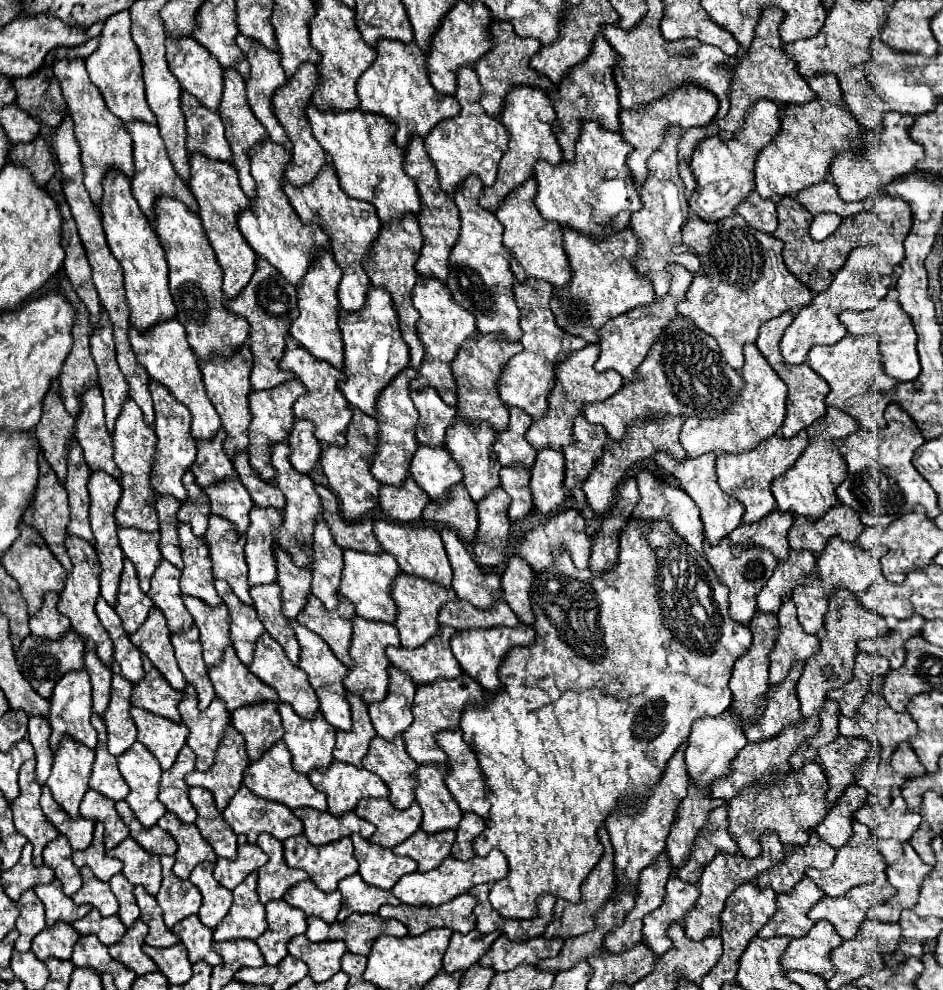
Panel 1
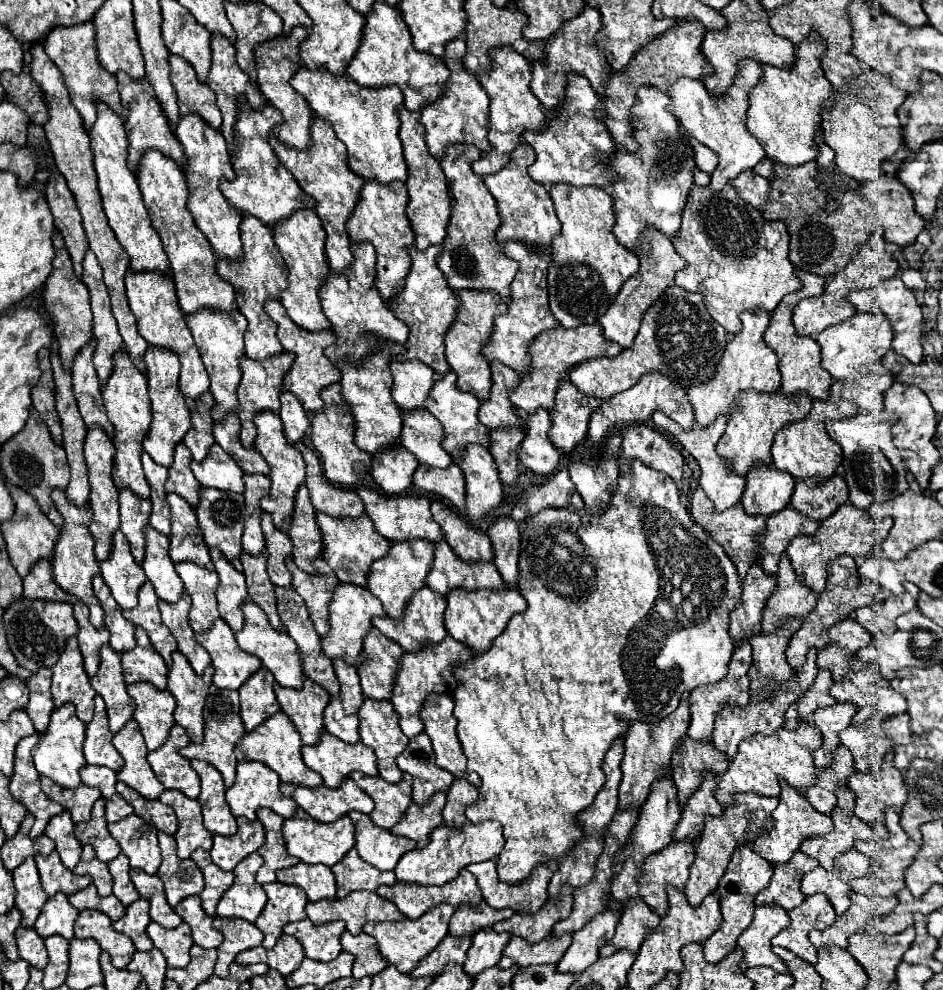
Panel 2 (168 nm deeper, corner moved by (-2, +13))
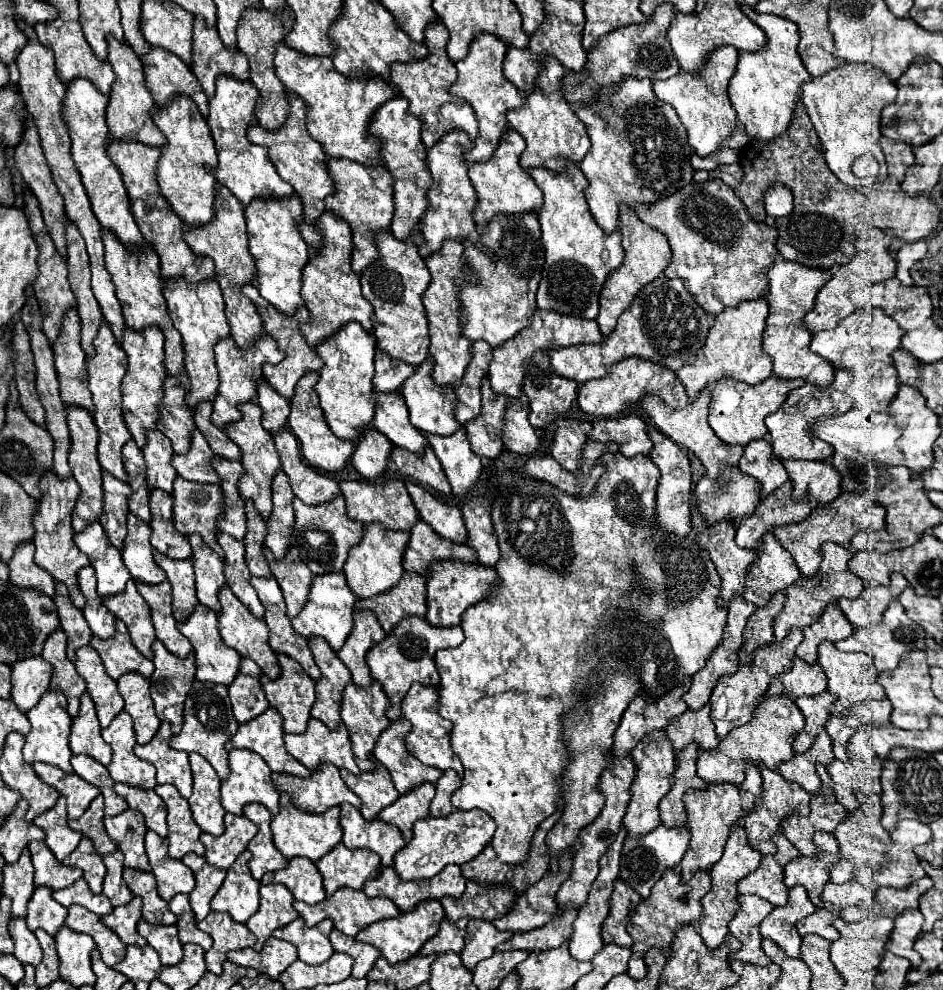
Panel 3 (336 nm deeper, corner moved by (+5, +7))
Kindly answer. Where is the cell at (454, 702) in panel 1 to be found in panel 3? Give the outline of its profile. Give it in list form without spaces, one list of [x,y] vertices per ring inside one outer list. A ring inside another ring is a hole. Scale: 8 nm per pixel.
[[[407,616],[391,634],[385,636],[379,644],[375,644],[367,654],[367,666],[371,668],[373,680],[377,680],[383,686],[383,692],[387,694],[391,706],[387,710],[389,720],[401,718],[401,700],[405,698],[407,690],[419,682],[423,686],[439,686],[439,672],[435,666],[435,652],[443,648],[455,648],[463,642],[463,630],[457,628],[435,628],[429,626],[423,618]]]

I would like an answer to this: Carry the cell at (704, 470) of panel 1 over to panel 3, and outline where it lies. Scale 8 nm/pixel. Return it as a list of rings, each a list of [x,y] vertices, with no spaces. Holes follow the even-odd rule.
[[[707,388],[699,394],[697,402],[689,404],[683,410],[671,410],[667,406],[663,406],[657,396],[649,396],[649,394],[641,400],[641,406],[643,406],[643,412],[649,416],[649,420],[653,422],[653,426],[659,432],[663,432],[673,442],[681,444],[685,450],[691,450],[701,460],[701,464],[705,466],[707,476],[713,482],[719,484],[721,466],[737,466],[737,462],[739,462],[739,458],[743,454],[743,448],[739,448],[739,446],[727,446],[727,444],[719,442],[719,438],[715,436],[715,432],[711,430],[711,426],[707,422],[707,416],[709,416],[709,390]]]

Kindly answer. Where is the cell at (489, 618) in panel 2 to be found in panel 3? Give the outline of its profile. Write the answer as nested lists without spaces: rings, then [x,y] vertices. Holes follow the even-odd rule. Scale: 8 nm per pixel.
[[[435,562],[431,566],[431,578],[427,580],[427,622],[437,628],[459,626],[461,614],[475,602],[487,600],[497,584],[499,576],[493,568],[481,564],[463,564],[463,562]]]

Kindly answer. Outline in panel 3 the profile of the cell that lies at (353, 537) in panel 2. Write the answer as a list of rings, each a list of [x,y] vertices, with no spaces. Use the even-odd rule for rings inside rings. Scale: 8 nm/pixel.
[[[339,496],[321,506],[307,506],[295,498],[293,508],[295,508],[295,528],[291,540],[293,546],[299,546],[303,562],[311,568],[313,574],[343,572],[351,546],[355,544],[359,546],[359,540],[363,540],[363,526],[347,518],[345,500]]]

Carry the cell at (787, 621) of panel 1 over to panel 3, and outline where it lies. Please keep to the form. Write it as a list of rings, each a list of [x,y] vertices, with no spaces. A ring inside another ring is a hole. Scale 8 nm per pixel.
[[[771,532],[763,536],[763,548],[757,554],[759,560],[747,576],[747,590],[743,598],[755,608],[763,608],[771,596],[795,586],[803,574],[795,566],[791,554],[779,546],[779,540]]]

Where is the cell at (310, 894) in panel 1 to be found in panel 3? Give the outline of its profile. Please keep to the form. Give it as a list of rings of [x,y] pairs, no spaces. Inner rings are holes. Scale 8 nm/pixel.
[[[291,858],[285,870],[267,872],[261,882],[285,884],[293,892],[293,896],[305,904],[319,904],[321,900],[325,900],[321,874],[317,866],[311,864],[307,858]]]

